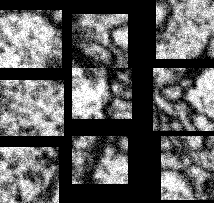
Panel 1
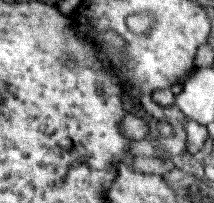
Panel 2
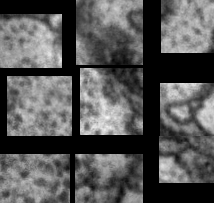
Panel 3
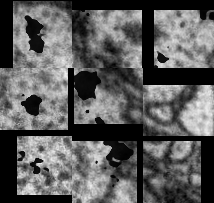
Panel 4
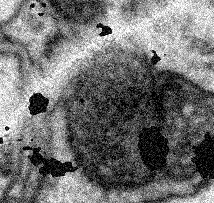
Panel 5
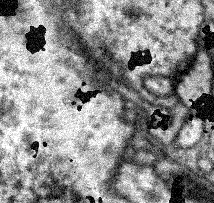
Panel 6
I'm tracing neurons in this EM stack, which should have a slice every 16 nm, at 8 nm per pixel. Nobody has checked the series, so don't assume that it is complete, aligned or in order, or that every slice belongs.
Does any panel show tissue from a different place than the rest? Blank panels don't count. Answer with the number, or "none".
5

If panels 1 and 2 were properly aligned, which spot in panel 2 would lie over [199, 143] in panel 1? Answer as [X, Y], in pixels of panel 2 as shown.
[182, 147]

